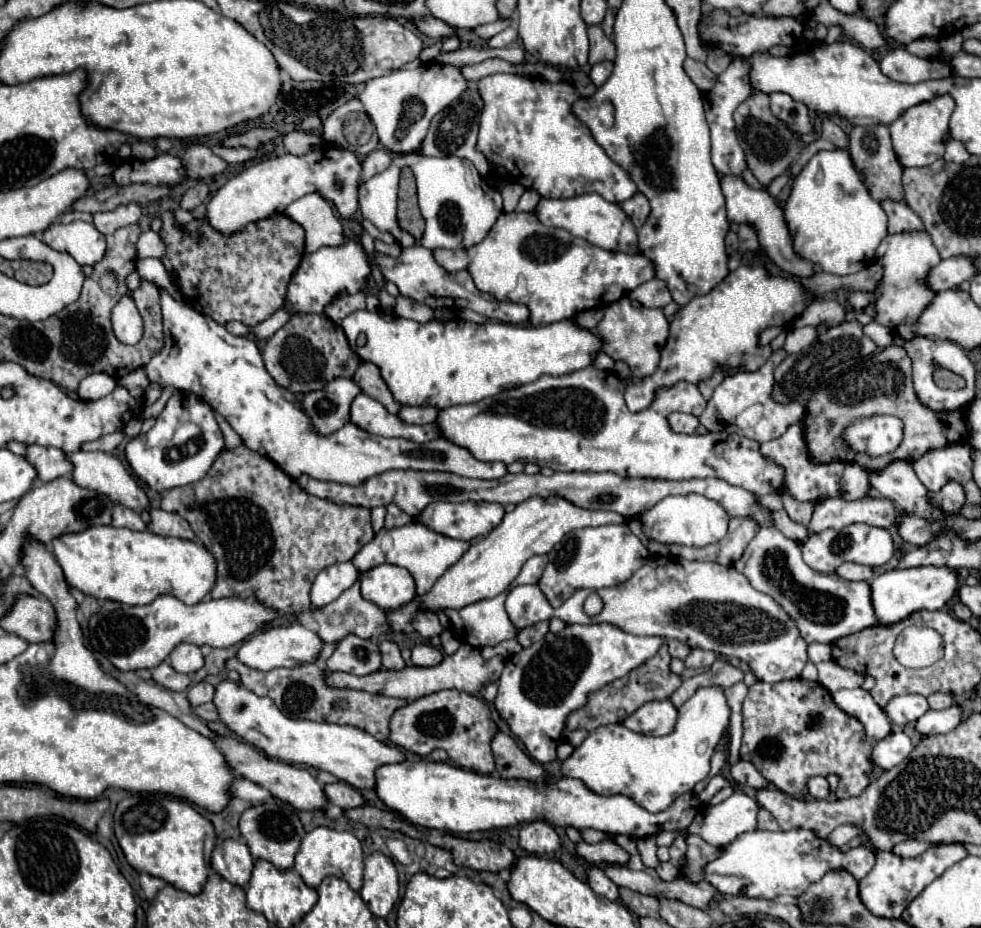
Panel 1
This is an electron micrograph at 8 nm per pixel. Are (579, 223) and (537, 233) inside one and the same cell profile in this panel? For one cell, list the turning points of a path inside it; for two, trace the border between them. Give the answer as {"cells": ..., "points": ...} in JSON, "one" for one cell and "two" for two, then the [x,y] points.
{"cells":"two","points":[[535,212],[540,223],[548,227],[565,229],[572,235],[586,239],[592,245],[602,249],[624,253],[639,252]]}

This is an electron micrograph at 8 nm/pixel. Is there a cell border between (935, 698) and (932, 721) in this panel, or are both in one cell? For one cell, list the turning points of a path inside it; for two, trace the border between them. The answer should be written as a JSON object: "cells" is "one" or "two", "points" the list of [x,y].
{"cells":"two","points":[[930,709],[942,710],[947,709],[948,707],[951,707],[953,704],[955,704]]}

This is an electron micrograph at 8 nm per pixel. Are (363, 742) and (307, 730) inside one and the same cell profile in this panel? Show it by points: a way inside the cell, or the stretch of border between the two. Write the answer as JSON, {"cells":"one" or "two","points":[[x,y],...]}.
{"cells":"one","points":[[353,740]]}

